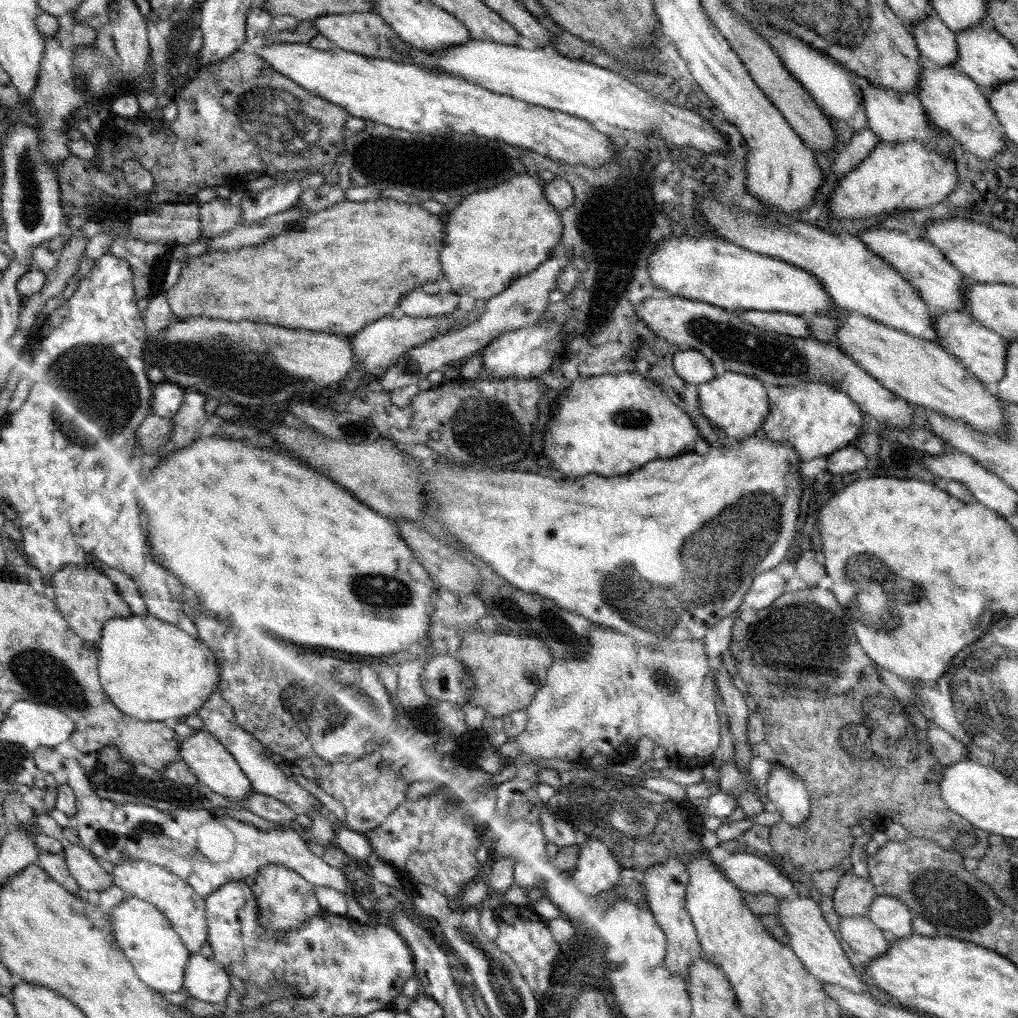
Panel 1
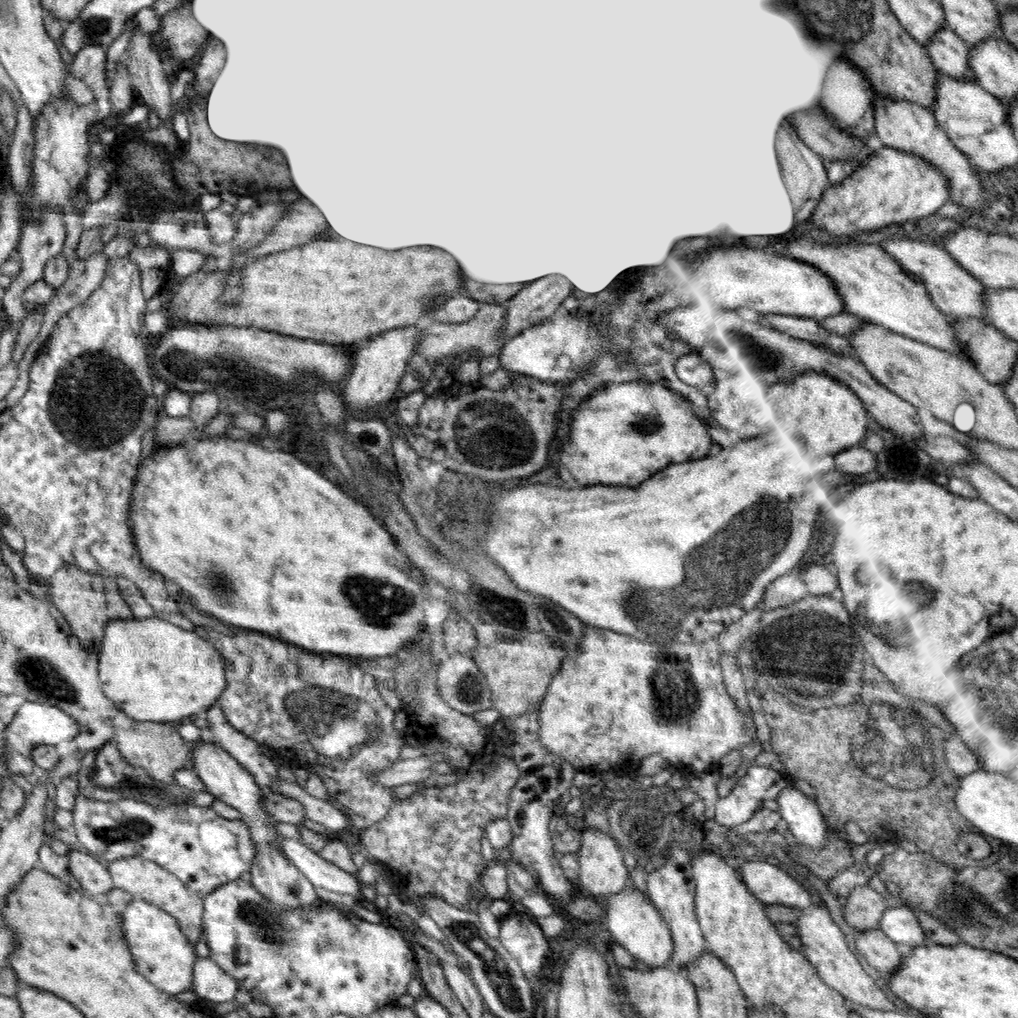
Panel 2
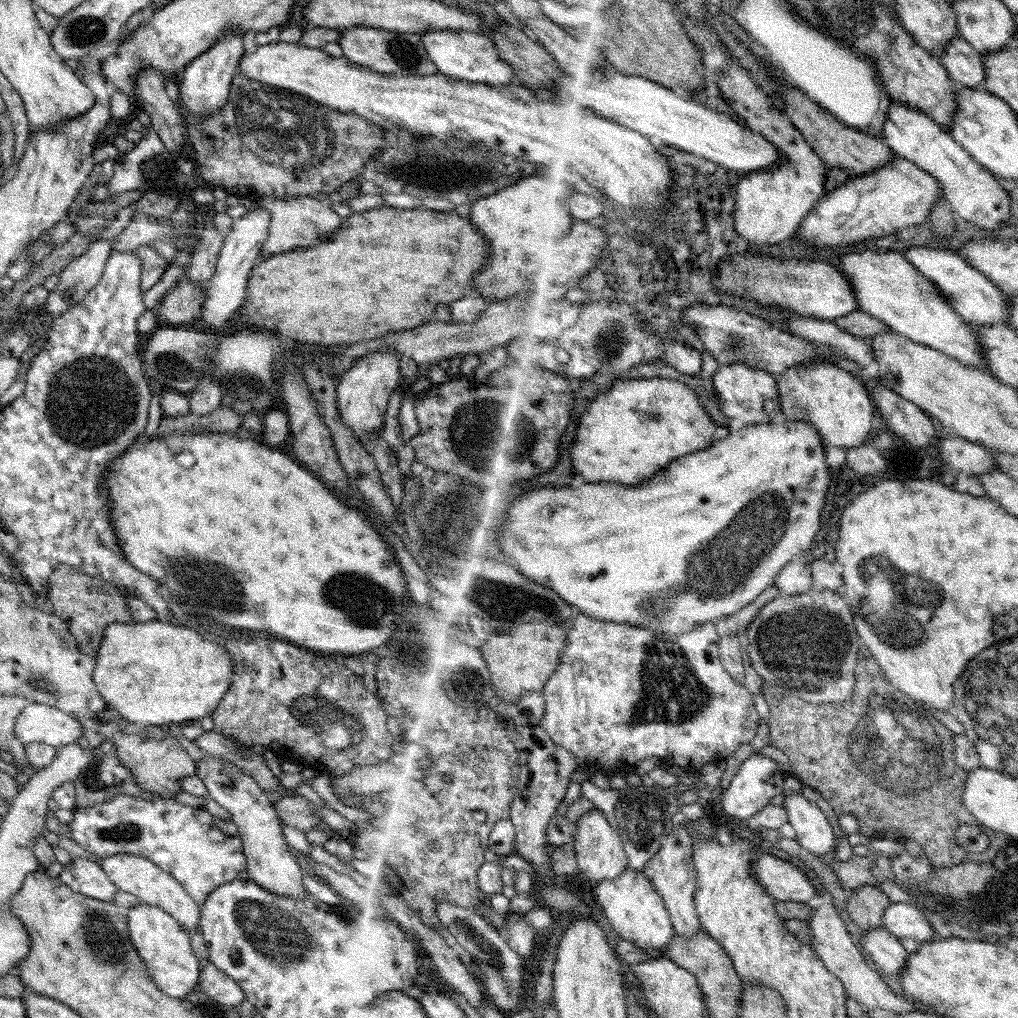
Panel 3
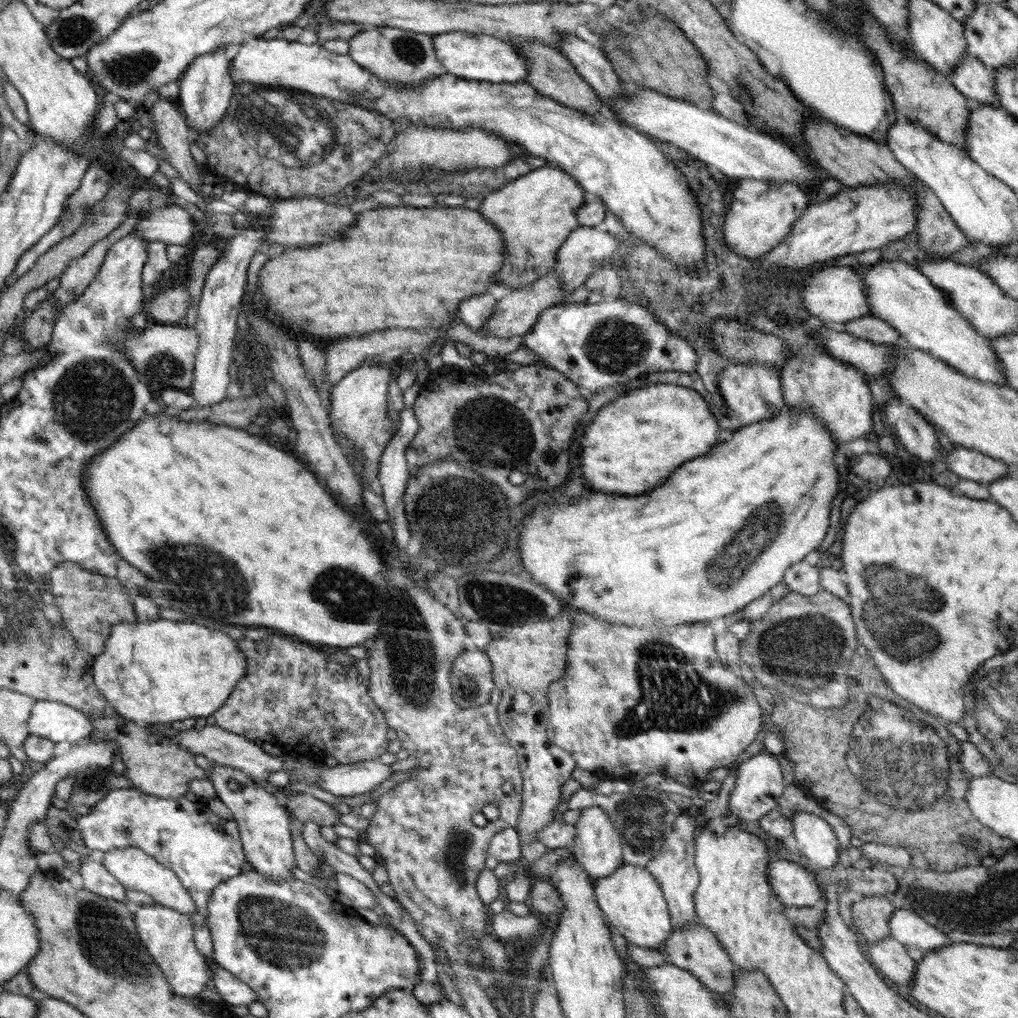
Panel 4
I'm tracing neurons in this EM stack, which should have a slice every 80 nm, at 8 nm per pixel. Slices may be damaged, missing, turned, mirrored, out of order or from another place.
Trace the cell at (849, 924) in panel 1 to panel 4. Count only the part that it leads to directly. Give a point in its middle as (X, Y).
(892, 958)

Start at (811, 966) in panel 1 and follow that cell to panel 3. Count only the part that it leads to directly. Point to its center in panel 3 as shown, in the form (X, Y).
(833, 944)

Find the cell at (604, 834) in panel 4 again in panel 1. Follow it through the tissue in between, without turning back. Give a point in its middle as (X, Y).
(598, 871)

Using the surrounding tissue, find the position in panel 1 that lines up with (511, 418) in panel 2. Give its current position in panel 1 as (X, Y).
(505, 411)

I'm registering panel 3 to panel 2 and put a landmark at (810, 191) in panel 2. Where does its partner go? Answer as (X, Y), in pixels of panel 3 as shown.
(813, 190)

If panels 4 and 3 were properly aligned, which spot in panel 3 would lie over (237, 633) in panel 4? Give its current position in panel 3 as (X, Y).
(236, 637)

